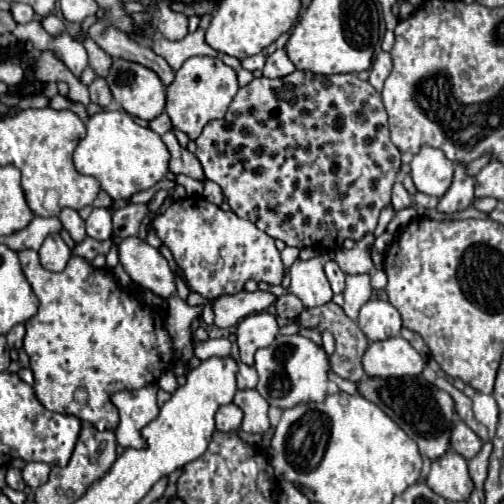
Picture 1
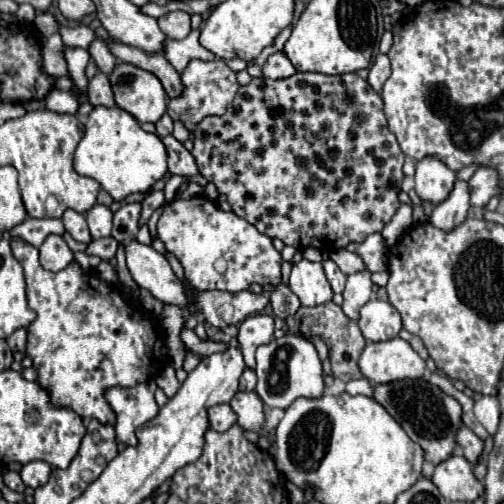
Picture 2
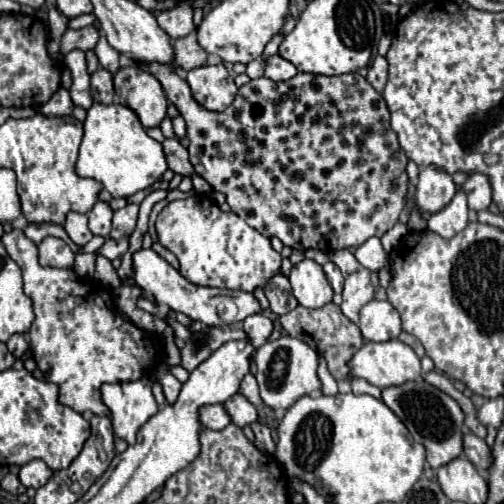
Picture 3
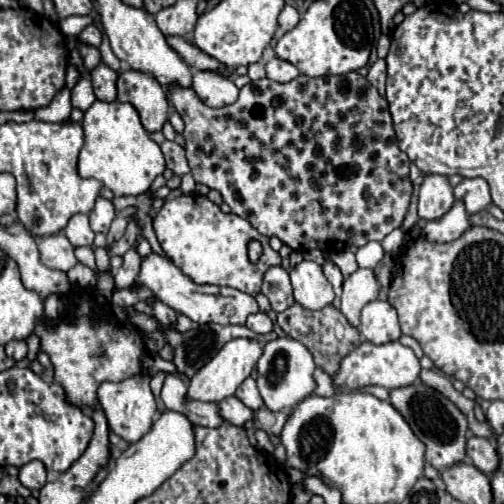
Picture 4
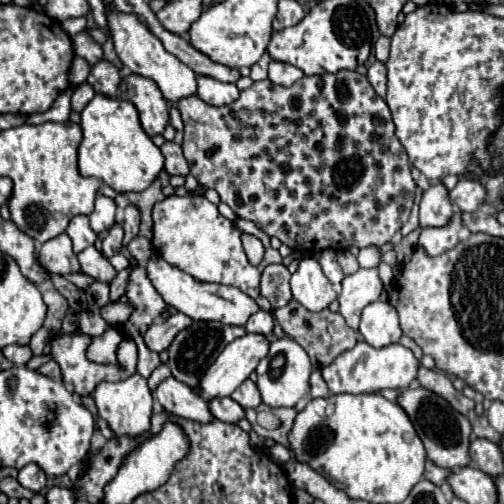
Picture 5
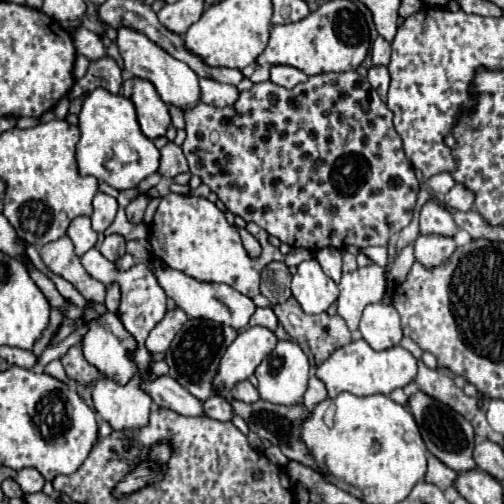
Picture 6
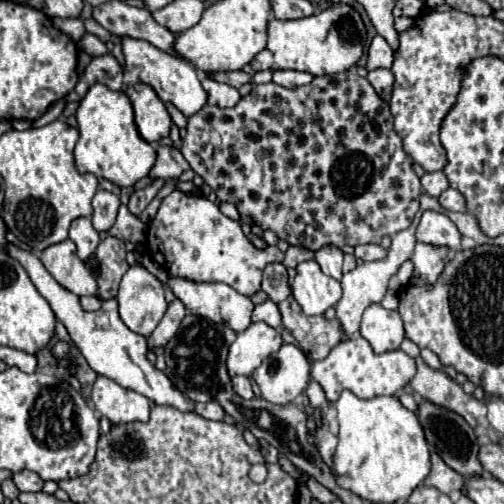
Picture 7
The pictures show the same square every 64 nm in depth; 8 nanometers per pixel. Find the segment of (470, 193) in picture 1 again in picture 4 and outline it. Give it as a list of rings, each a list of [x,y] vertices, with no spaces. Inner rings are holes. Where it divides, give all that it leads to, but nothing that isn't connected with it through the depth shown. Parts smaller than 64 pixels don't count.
[[[456,202],[452,210],[446,212],[442,218],[426,222],[426,226],[422,228],[422,236],[434,244],[448,244],[452,240],[458,240],[468,228],[470,228],[468,212],[464,210],[462,202]]]

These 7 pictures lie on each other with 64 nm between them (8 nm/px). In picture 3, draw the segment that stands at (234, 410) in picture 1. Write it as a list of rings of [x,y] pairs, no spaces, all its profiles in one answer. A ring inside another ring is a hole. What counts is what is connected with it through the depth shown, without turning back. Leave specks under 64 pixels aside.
[[[208,404],[208,406],[200,408],[198,418],[200,418],[200,424],[210,430],[222,430],[224,426],[230,424],[230,418],[222,404]]]

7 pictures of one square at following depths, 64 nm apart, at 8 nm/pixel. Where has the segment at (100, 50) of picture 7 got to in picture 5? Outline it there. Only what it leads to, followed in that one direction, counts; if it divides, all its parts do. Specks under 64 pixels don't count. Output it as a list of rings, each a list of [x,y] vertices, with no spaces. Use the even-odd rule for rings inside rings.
[[[84,30],[80,34],[76,34],[72,38],[72,44],[74,44],[74,52],[76,56],[82,56],[84,60],[88,60],[90,66],[94,66],[98,60],[104,58],[104,52],[102,52],[102,46]]]

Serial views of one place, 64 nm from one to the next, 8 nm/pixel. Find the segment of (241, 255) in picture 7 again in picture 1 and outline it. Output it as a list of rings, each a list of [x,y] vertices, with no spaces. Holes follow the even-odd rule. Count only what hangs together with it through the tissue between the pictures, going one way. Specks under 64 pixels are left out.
[[[184,198],[154,220],[158,238],[170,248],[176,264],[184,270],[188,286],[204,298],[236,294],[248,280],[282,284],[284,264],[274,246],[274,238],[260,232],[250,220],[238,218],[232,210],[224,212],[204,198]]]

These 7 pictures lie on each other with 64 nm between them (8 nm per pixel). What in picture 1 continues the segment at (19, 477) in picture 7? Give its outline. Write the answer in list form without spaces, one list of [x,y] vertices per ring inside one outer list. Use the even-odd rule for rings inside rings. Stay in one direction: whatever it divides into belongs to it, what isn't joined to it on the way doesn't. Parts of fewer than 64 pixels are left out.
[[[28,462],[24,468],[22,468],[22,476],[24,476],[24,482],[36,490],[38,486],[46,484],[48,482],[48,474],[50,474],[50,466],[44,464],[44,462]]]

